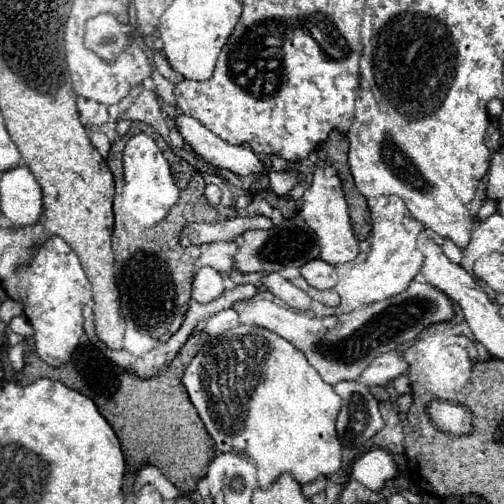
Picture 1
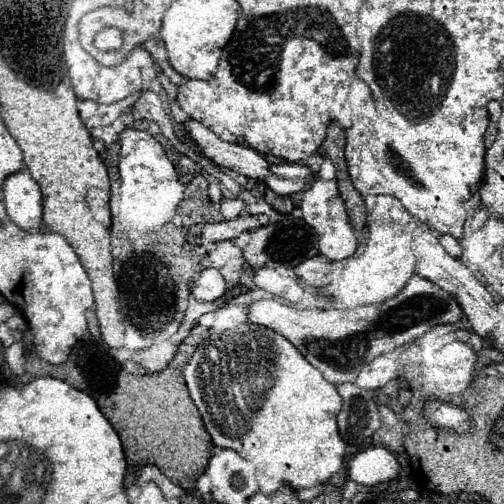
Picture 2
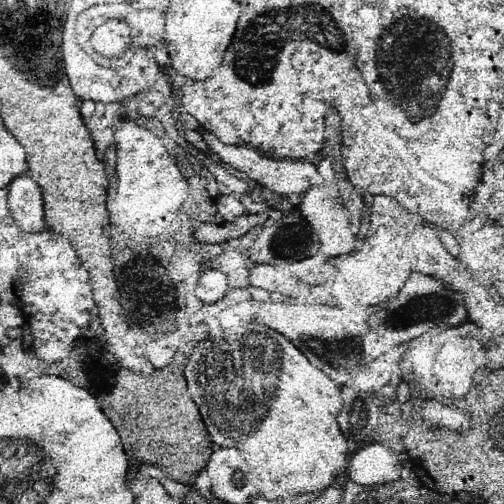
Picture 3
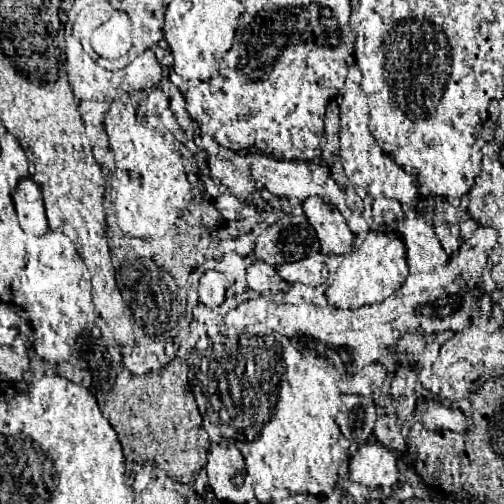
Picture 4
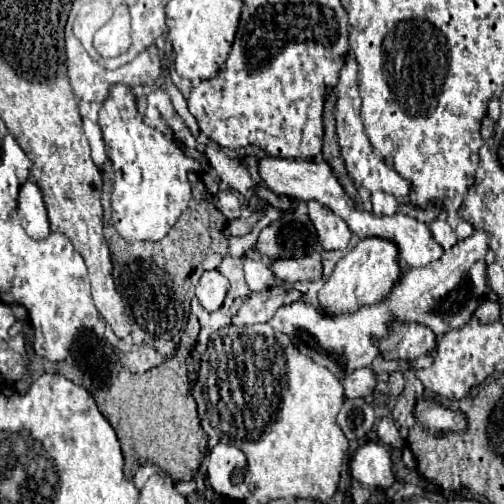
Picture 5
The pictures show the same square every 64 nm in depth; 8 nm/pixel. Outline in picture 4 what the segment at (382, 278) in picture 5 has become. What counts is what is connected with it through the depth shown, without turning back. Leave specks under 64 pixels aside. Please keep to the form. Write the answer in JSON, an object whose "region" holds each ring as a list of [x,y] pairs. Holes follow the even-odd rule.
{"region":[[[386,196],[372,198],[372,228],[368,230],[360,246],[356,246],[352,252],[342,256],[338,270],[328,280],[326,296],[330,306],[358,308],[364,304],[380,304],[392,292],[396,292],[396,288],[400,288],[409,269],[409,266],[406,266],[406,246],[400,234],[388,230],[388,226],[400,220],[404,220],[404,214],[396,200]]]}

